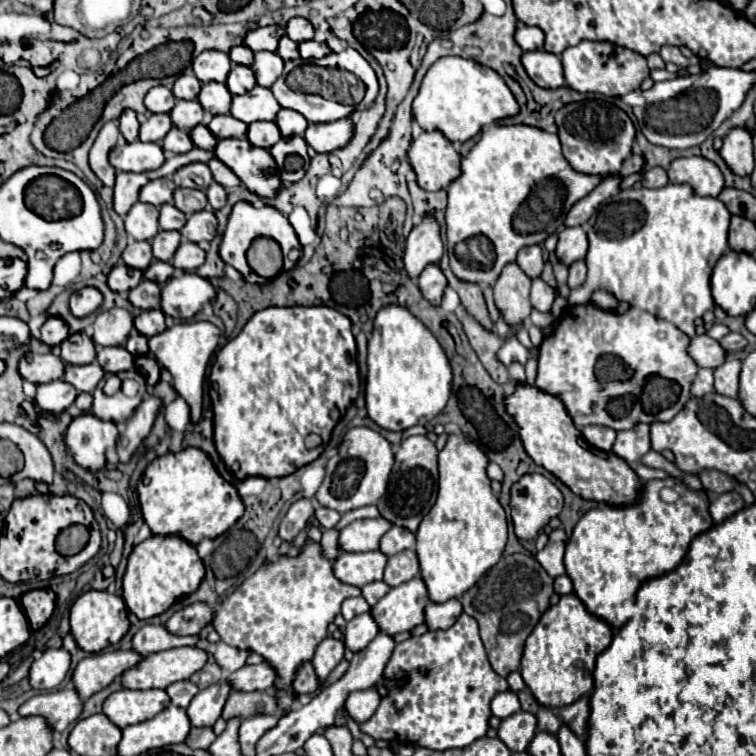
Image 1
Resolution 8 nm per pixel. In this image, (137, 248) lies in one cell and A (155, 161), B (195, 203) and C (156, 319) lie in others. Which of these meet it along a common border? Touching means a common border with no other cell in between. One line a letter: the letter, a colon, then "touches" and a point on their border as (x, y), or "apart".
A: apart
B: apart
C: apart

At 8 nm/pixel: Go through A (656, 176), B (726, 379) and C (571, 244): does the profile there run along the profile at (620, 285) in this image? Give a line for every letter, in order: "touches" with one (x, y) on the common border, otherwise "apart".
A: touches (655, 188)
B: apart
C: touches (587, 240)

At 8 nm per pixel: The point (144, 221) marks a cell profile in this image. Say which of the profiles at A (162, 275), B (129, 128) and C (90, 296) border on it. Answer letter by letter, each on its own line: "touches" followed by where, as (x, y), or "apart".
A: apart
B: apart
C: apart

